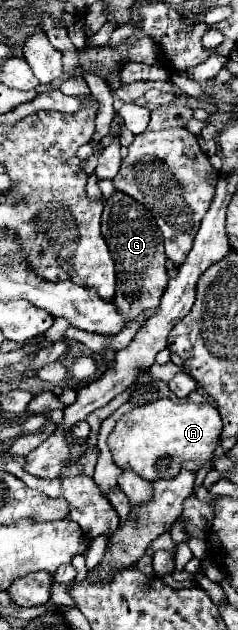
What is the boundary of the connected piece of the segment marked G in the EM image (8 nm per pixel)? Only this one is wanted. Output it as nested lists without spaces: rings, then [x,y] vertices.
[[[114,190],[114,194],[104,202],[102,234],[116,262],[118,286],[116,286],[114,304],[130,322],[142,310],[148,310],[146,316],[152,316],[154,310],[158,308],[160,296],[168,286],[168,274],[164,266],[166,262],[164,244],[162,244],[162,234],[154,222],[154,216],[138,200],[130,198],[128,194],[122,194],[120,190]]]

